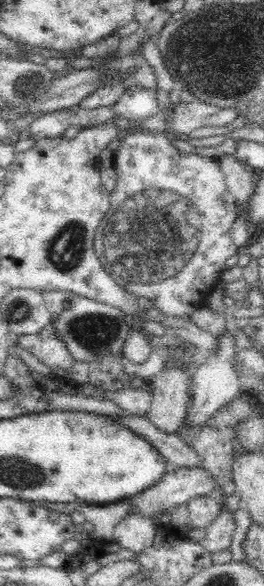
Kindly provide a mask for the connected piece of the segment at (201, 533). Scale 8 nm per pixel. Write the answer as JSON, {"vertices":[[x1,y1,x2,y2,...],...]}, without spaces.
{"vertices":[[224,508,210,524,202,527,188,526,188,536,190,540,204,546,208,552,218,552,230,549,235,528,233,512]]}

